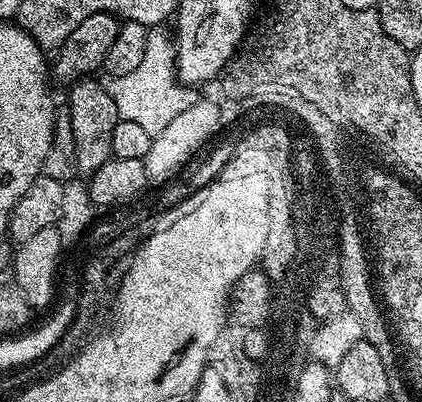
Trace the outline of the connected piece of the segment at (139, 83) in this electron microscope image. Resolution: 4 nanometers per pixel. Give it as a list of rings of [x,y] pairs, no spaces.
[[[163,31],[148,32],[145,43],[145,59],[129,75],[121,75],[110,82],[109,88],[113,95],[113,103],[117,103],[117,111],[122,120],[138,123],[151,134],[160,133],[181,111],[185,111],[197,100],[196,90],[177,80],[175,67],[175,43]]]

